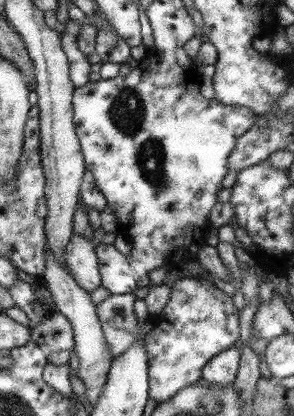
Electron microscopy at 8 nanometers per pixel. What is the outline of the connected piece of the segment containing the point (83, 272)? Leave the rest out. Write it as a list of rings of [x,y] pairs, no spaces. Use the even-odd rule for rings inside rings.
[[[73,233],[66,244],[64,261],[78,287],[90,294],[98,285],[101,285],[92,242]]]

